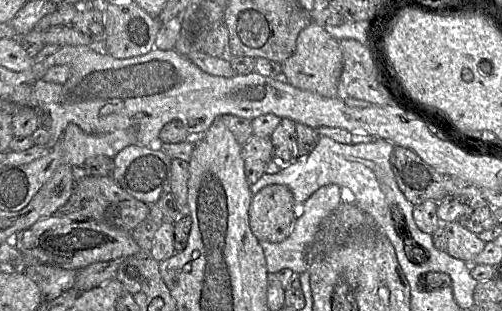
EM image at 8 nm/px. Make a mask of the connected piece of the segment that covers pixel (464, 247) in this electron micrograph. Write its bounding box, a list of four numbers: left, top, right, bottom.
[442,221,485,263]

